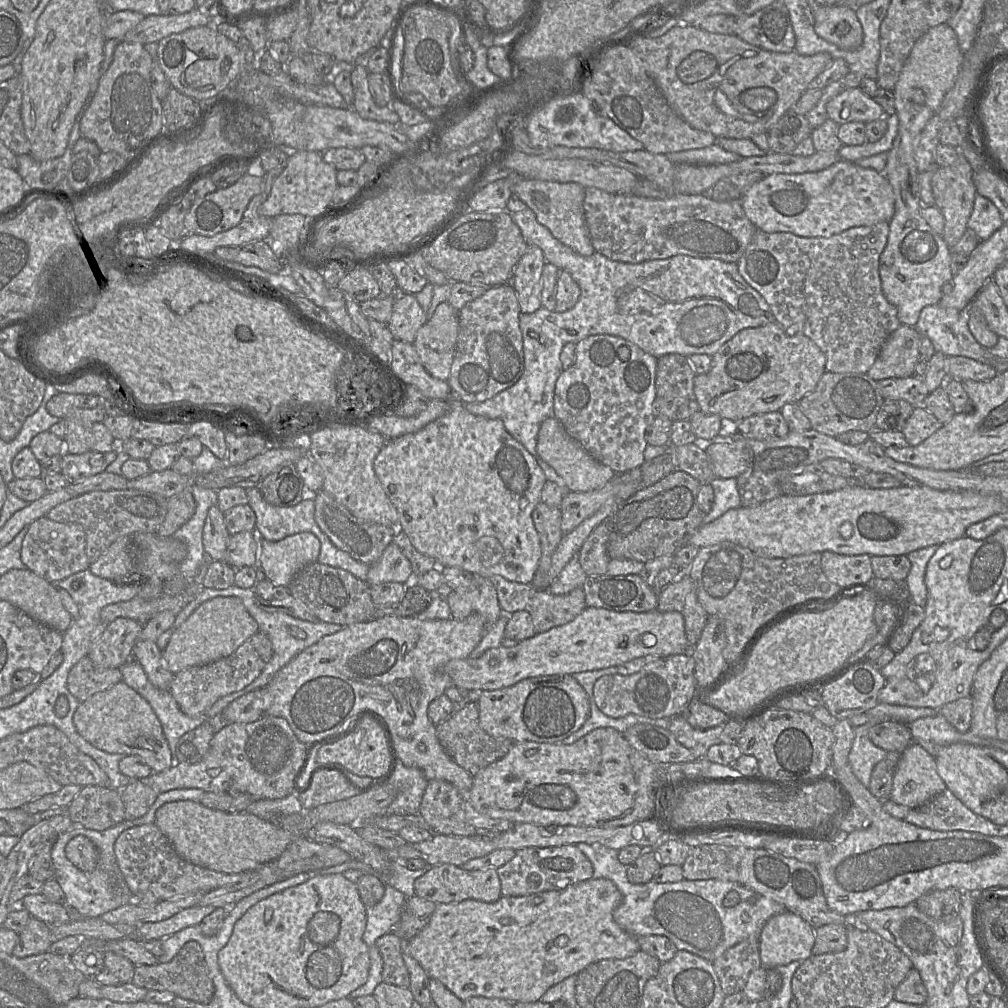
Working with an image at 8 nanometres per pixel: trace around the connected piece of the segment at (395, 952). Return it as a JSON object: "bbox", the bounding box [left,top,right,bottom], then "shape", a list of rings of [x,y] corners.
{"bbox":[376,931,410,988],"shape":[[[391,931],[379,937],[376,946],[383,960],[382,982],[408,988],[410,976],[403,960],[402,939]]]}

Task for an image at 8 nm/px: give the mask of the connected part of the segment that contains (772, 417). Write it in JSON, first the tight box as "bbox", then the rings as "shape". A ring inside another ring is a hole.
{"bbox":[737,410,789,440],"shape":[[[780,410],[753,415],[737,424],[737,433],[757,440],[783,438],[789,432],[789,426]]]}

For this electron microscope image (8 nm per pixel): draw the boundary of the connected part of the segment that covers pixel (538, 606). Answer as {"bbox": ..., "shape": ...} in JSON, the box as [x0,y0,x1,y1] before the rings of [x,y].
{"bbox":[528,587,585,633],"shape":[[[577,587],[564,595],[554,595],[548,590],[535,590],[528,610],[535,632],[542,633],[567,624],[585,608],[585,593],[582,587]]]}

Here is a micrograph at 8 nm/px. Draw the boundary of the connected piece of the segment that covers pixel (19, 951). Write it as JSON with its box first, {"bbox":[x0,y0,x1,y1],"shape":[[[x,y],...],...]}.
{"bbox":[13,917,53,958],"shape":[[[31,917],[24,930],[19,933],[19,942],[13,955],[25,958],[48,952],[53,941],[51,927],[35,917]]]}

